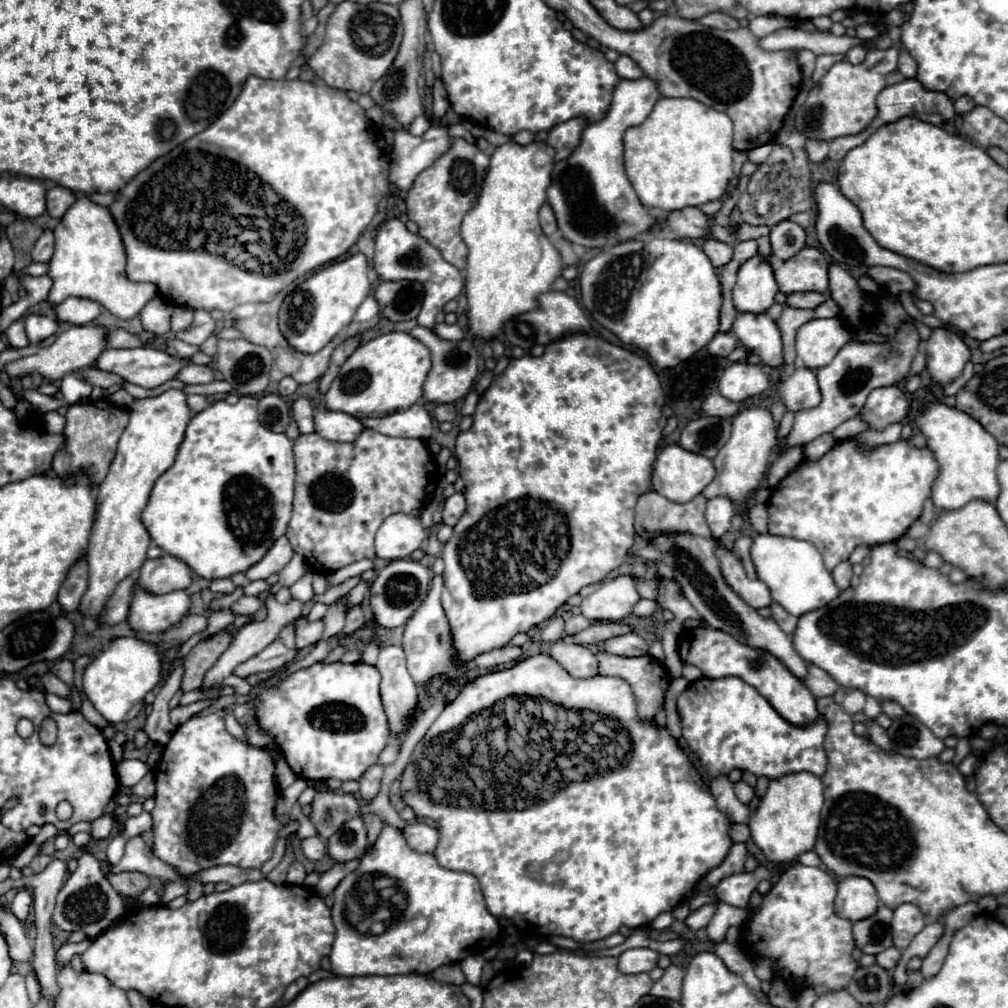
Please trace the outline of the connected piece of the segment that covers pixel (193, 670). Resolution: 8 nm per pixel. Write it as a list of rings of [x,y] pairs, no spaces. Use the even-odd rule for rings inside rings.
[[[218,632],[192,648],[192,652],[186,656],[186,674],[182,678],[184,692],[198,690],[202,686],[206,672],[216,664],[216,660],[230,646],[230,642],[232,642],[230,632]]]

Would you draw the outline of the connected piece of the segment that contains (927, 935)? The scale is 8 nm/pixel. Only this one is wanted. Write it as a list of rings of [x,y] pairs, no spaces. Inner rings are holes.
[[[930,922],[920,934],[914,936],[910,946],[902,952],[902,964],[906,964],[910,958],[926,958],[930,948],[934,948],[934,944],[942,938],[942,932],[944,932],[942,922]]]

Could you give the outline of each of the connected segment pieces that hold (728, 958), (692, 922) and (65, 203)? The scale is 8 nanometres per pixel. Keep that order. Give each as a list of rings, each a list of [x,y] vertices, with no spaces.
[[[718,942],[714,954],[726,964],[726,968],[728,968],[730,972],[742,976],[744,984],[756,994],[758,1000],[770,1004],[768,996],[762,992],[762,984],[760,984],[760,980],[756,978],[756,974],[754,974],[754,970],[752,970],[752,962],[750,962],[750,958],[748,958],[748,956],[736,946],[736,944],[730,944],[730,942]]]
[[[706,904],[706,906],[694,910],[684,922],[686,922],[686,926],[688,926],[692,932],[696,932],[696,930],[704,928],[704,926],[710,922],[712,914],[714,914],[714,906],[712,906],[712,904]]]
[[[54,186],[48,190],[46,196],[46,204],[48,204],[48,214],[54,218],[62,218],[66,214],[66,208],[70,208],[70,204],[74,204],[76,194],[68,188],[62,186]]]

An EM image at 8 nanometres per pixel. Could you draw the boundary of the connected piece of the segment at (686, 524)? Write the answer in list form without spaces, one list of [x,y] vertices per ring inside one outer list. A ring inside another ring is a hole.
[[[646,492],[636,504],[636,532],[650,540],[662,532],[688,532],[710,536],[706,524],[706,498],[700,494],[686,504],[676,504],[658,492]]]

